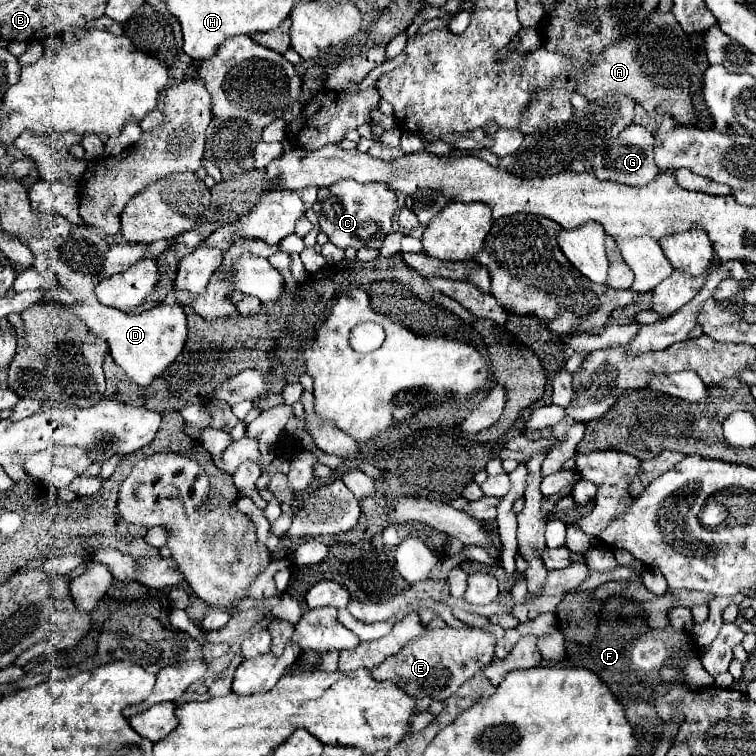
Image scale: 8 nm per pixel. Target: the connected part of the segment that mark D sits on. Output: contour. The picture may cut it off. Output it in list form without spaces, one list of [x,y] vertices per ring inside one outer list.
[[[48,291],[44,295],[44,301],[48,303],[62,303],[66,307],[72,307],[72,311],[84,321],[90,333],[94,333],[98,339],[104,339],[110,347],[110,355],[114,363],[140,387],[146,387],[152,383],[168,363],[174,363],[174,359],[180,355],[184,343],[186,343],[186,315],[182,307],[176,305],[156,305],[154,309],[148,309],[140,315],[130,315],[124,311],[118,311],[114,307],[104,307],[98,303],[98,299],[92,295],[86,303],[74,303],[72,295],[66,291]]]

